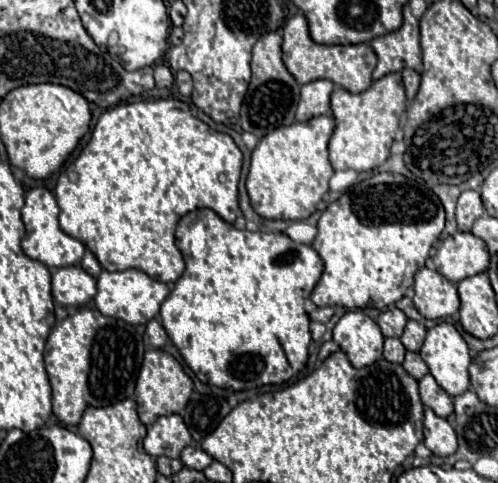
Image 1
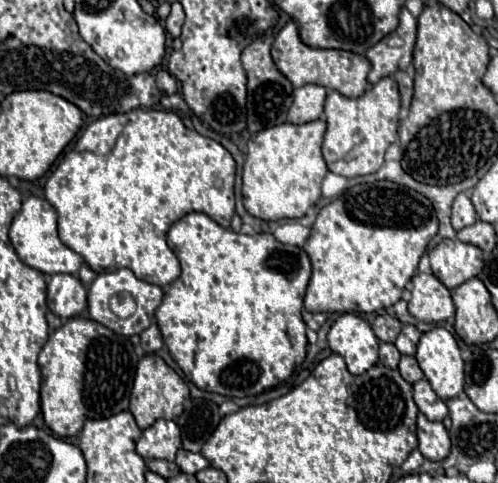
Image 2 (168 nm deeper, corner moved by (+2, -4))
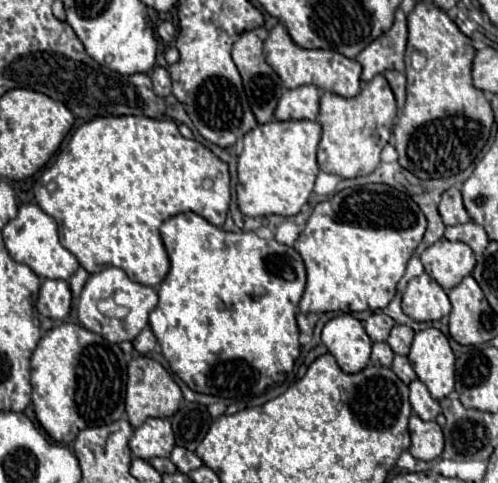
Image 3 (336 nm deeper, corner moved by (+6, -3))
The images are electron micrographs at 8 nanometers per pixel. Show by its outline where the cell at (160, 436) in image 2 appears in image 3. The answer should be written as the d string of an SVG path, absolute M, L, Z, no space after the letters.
M146 419L142 427L134 429L134 437L130 439L130 449L132 449L132 455L134 457L140 457L140 459L150 459L150 457L168 457L174 449L174 433L172 433L172 427L170 427L170 421L168 419Z

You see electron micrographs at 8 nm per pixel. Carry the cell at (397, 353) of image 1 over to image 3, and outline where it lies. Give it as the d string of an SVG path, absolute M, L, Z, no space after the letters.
M374 343L372 345L372 363L374 365L382 365L382 367L390 367L394 359L394 351L390 349L388 343Z

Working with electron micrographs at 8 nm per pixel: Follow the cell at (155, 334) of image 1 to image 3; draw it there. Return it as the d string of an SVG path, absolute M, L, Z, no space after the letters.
M144 327L142 333L134 339L134 349L138 353L148 353L148 351L154 349L154 345L156 345L156 337L154 337L154 333L152 333L150 327Z

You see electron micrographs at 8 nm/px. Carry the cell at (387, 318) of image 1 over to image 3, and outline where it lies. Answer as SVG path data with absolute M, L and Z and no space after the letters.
M372 313L372 315L364 321L366 333L370 335L372 341L386 341L394 325L396 325L396 321L390 319L386 313Z

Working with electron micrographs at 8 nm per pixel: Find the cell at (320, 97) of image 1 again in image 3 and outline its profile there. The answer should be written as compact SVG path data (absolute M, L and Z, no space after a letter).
M302 85L296 89L288 89L278 101L274 115L278 121L290 121L290 119L312 121L318 115L318 99L320 99L320 91L314 85Z

